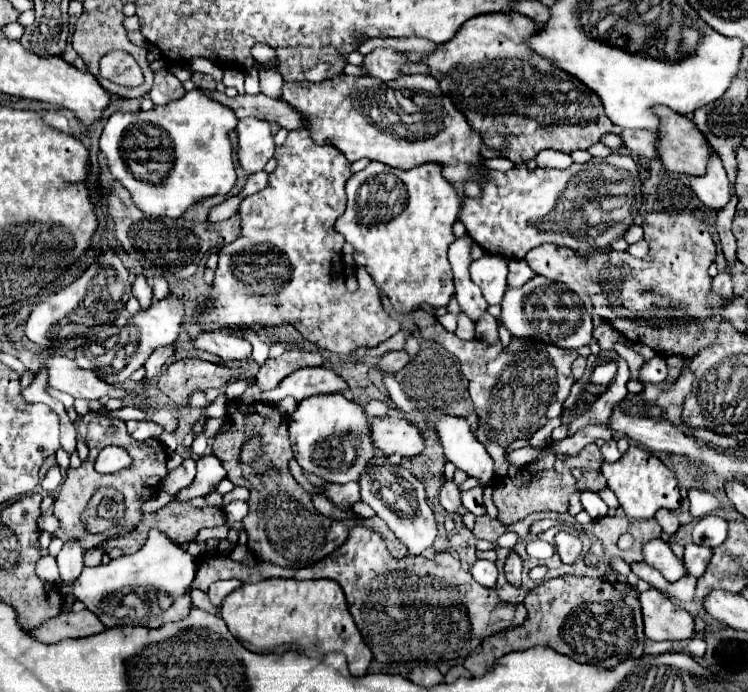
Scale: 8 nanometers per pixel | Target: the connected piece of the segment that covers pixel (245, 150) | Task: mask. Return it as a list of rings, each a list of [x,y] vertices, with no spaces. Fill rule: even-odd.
[[[240,120],[238,126],[238,162],[248,172],[254,174],[264,170],[268,160],[274,156],[276,144],[272,136],[272,124],[266,120]]]

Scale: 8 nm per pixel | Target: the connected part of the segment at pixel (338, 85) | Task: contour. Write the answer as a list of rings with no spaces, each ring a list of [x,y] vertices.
[[[338,74],[334,78],[322,82],[300,82],[300,84],[284,84],[282,96],[284,102],[300,108],[308,120],[308,130],[314,136],[316,144],[330,142],[340,148],[350,162],[360,158],[380,160],[394,168],[416,168],[424,162],[440,162],[444,166],[444,178],[456,186],[472,180],[482,184],[486,180],[488,168],[482,164],[480,150],[486,148],[482,134],[476,132],[466,116],[454,106],[454,102],[440,90],[440,84],[434,76],[404,76],[400,80],[392,80],[392,84],[384,84],[376,78],[368,76],[346,76]]]

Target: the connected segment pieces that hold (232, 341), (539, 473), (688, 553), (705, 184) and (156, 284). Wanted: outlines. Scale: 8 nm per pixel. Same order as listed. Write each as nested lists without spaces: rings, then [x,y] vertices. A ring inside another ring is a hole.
[[[220,330],[200,332],[192,340],[192,344],[200,350],[218,354],[224,362],[228,362],[228,360],[246,360],[246,358],[250,358],[250,352],[252,352],[252,346],[250,346],[248,340],[224,334]]]
[[[590,444],[588,452],[582,452],[578,456],[562,456],[562,454],[544,454],[540,460],[534,460],[526,468],[518,472],[514,480],[502,478],[498,480],[498,486],[494,490],[494,504],[500,512],[500,522],[504,526],[510,526],[522,518],[526,518],[532,512],[540,510],[552,510],[552,512],[568,512],[568,498],[578,488],[588,490],[604,490],[607,487],[606,479],[600,474],[604,458],[596,444]],[[594,448],[594,452],[590,452]],[[572,470],[582,470],[582,478],[576,480],[572,476]]]
[[[686,544],[686,548],[684,548],[684,564],[688,568],[688,574],[692,574],[696,578],[704,574],[710,558],[712,558],[710,548],[704,548],[698,544]]]
[[[712,156],[710,164],[708,164],[708,172],[704,176],[690,178],[690,188],[694,190],[694,194],[702,200],[702,204],[710,212],[724,210],[732,198],[730,182],[728,182],[726,170],[718,156]]]
[[[154,278],[152,290],[154,290],[154,300],[164,300],[168,296],[168,282],[164,278]]]

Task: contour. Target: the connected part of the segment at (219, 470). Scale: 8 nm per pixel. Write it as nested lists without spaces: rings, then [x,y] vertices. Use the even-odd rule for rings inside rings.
[[[210,454],[210,456],[202,456],[198,460],[198,474],[194,478],[194,482],[188,486],[188,488],[182,488],[174,500],[178,502],[190,502],[192,498],[198,498],[198,496],[206,496],[208,492],[214,490],[214,486],[220,482],[220,480],[226,477],[226,470],[222,468],[220,460]]]

